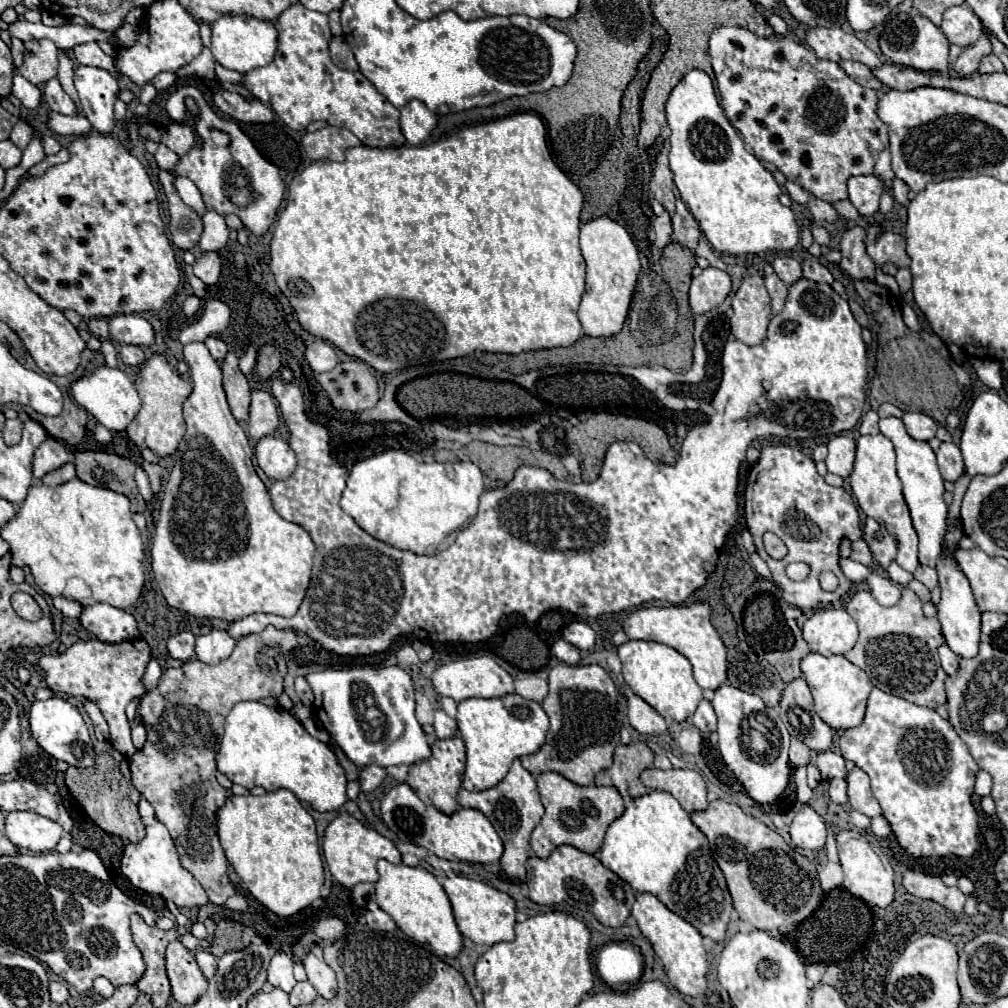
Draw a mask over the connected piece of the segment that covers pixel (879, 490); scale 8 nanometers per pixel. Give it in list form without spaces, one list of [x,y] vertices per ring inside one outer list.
[[[876,434],[876,436],[860,436],[858,438],[856,462],[854,462],[854,470],[850,474],[850,488],[856,496],[858,508],[866,516],[876,518],[876,522],[880,522],[896,538],[896,544],[898,544],[896,562],[904,570],[914,572],[920,566],[920,562],[918,562],[918,536],[916,536],[916,530],[912,526],[908,506],[906,506],[904,496],[902,496],[902,484],[900,484],[898,474],[896,474],[894,446],[886,436]]]

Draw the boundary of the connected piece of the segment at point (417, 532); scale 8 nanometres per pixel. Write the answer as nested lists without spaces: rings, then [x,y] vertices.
[[[386,450],[352,466],[340,506],[370,536],[400,550],[432,554],[474,520],[482,492],[484,474],[470,460],[458,464],[420,464],[404,450]]]

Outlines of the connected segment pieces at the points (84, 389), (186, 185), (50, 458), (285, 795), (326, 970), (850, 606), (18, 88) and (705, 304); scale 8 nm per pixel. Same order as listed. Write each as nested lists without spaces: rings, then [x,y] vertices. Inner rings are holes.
[[[100,366],[92,376],[88,378],[80,378],[72,384],[72,396],[74,400],[86,408],[102,426],[106,426],[112,432],[122,432],[128,428],[128,424],[136,418],[138,410],[140,410],[140,396],[134,388],[134,384],[130,382],[130,378],[118,370],[118,368],[108,368],[108,366]]]
[[[176,176],[174,181],[175,188],[180,192],[180,198],[192,206],[200,216],[206,212],[206,206],[202,202],[202,194],[200,190],[196,188],[196,184],[190,180],[190,178],[184,178],[184,176]]]
[[[48,438],[46,442],[42,442],[34,454],[34,476],[42,478],[44,474],[64,466],[66,462],[70,462],[72,456],[70,452],[54,438]]]
[[[290,790],[266,792],[262,796],[230,796],[218,810],[218,836],[230,866],[242,878],[250,894],[270,912],[278,916],[292,916],[310,906],[312,900],[320,898],[320,888],[324,884],[324,866],[318,848],[316,824]]]
[[[314,954],[304,958],[304,968],[308,974],[308,982],[316,988],[322,998],[332,998],[336,994],[336,974],[334,970]]]
[[[904,586],[900,602],[890,608],[880,606],[870,592],[856,592],[846,602],[846,612],[856,620],[860,630],[858,642],[846,658],[862,668],[876,688],[926,708],[946,704],[946,672],[942,670],[936,652],[938,646],[944,644],[942,628],[938,618],[924,618],[922,602],[910,588]]]
[[[14,74],[12,78],[12,96],[16,96],[28,110],[34,110],[40,102],[40,90],[32,82],[28,82],[22,74]]]
[[[716,268],[702,270],[700,276],[692,278],[690,284],[690,308],[694,314],[706,314],[718,308],[730,294],[730,276]]]

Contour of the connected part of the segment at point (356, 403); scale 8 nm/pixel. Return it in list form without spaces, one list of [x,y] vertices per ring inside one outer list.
[[[362,360],[340,362],[334,370],[316,374],[316,380],[338,410],[362,412],[374,408],[380,398],[378,382]]]

